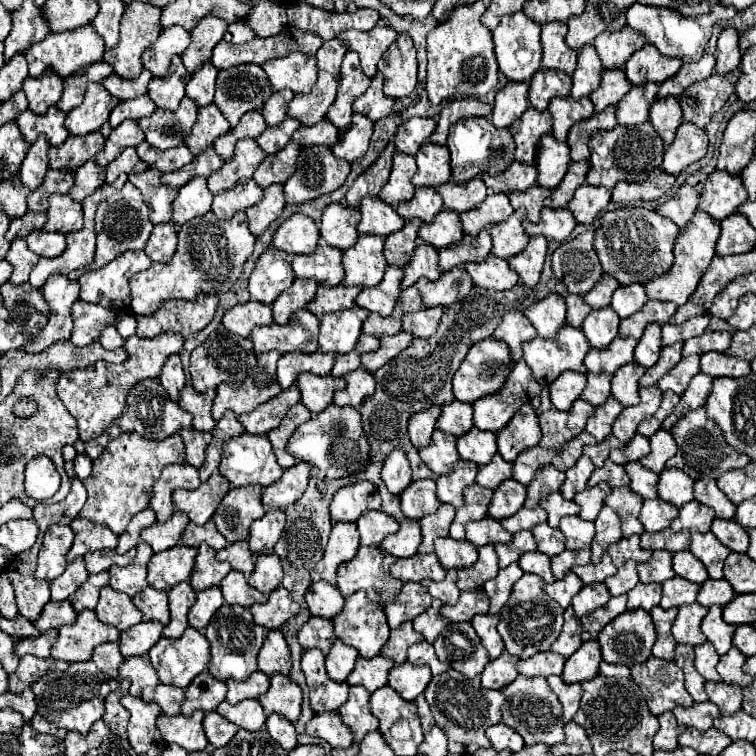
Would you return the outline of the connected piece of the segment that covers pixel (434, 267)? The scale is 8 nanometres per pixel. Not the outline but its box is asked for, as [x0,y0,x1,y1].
[402,242,440,288]

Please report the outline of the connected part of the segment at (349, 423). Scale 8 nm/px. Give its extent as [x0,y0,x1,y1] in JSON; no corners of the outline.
[286,406,370,480]

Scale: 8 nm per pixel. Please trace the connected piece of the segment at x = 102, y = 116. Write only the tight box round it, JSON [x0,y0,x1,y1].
[66,84,118,136]

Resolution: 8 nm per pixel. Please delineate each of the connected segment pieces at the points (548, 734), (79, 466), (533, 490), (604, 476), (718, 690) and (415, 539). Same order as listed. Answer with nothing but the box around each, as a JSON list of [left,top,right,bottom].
[[502,676,564,746],[76,454,92,478],[524,464,566,508],[588,460,630,488],[706,682,742,714],[380,520,422,558]]

